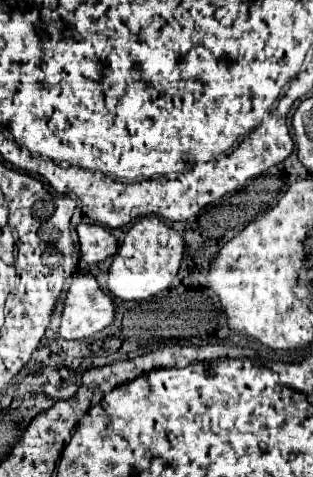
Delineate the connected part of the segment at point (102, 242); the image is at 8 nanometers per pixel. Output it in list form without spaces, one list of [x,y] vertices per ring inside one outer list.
[[[80,224],[76,230],[78,230],[78,240],[80,240],[82,262],[98,264],[116,254],[118,250],[116,238],[104,226]]]

